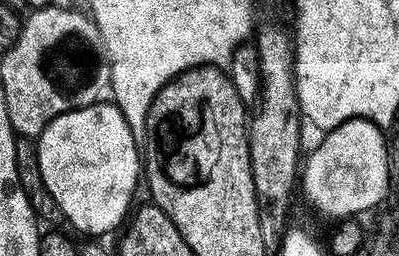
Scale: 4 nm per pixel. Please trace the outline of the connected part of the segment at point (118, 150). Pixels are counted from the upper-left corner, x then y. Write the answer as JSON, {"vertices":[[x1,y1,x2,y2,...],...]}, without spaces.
{"vertices":[[114,102,90,104,53,118,53,122,49,122,49,126,45,126,43,133,37,137,37,147,41,178,45,178,45,186,49,194,53,194,53,202,57,202,64,221,67,219,87,238,103,238,106,232,113,231,115,227,118,229,128,219,133,208,131,199,135,196,135,187,141,184,141,148,131,133,129,122,125,122]]}

